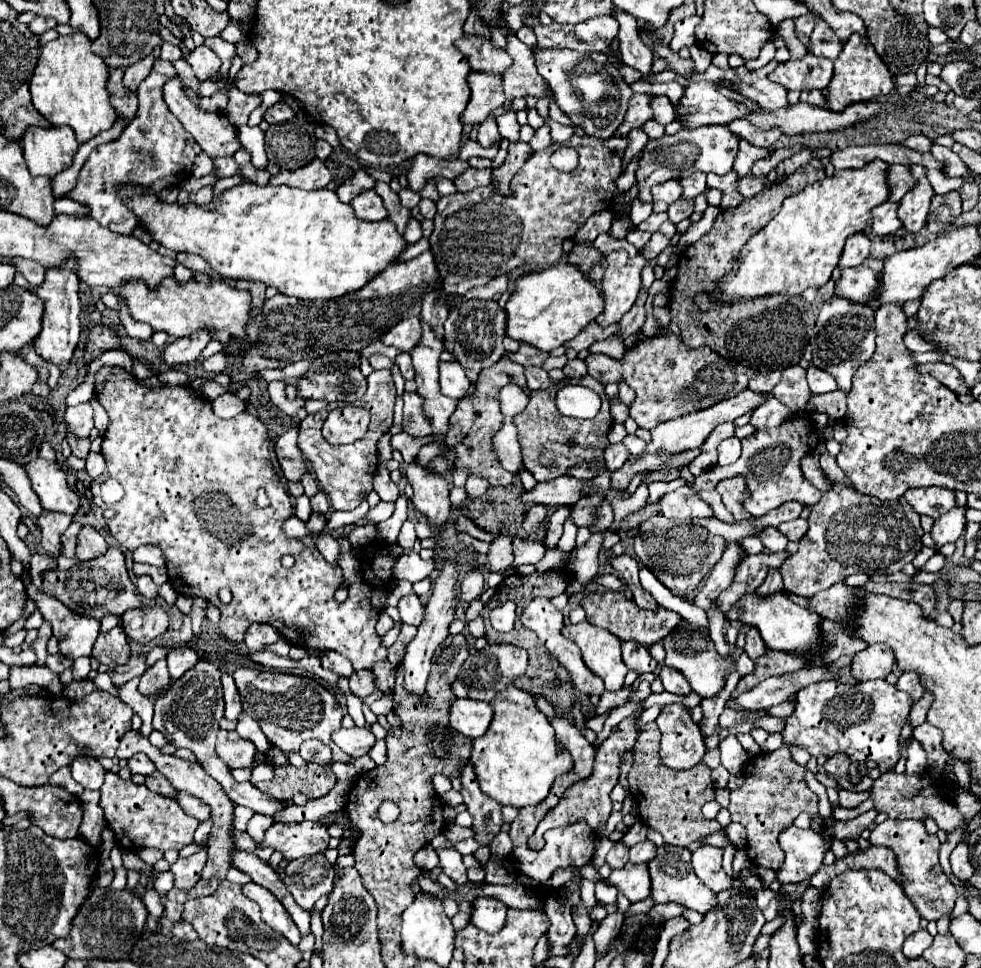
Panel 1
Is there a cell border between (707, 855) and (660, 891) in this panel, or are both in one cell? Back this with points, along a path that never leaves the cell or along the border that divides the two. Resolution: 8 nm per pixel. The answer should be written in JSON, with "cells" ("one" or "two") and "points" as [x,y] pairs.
{"cells":"two","points":[[692,853],[691,863],[694,867],[695,873],[698,875],[698,878],[700,878],[700,880],[702,880],[702,882],[710,890],[716,892]]}

